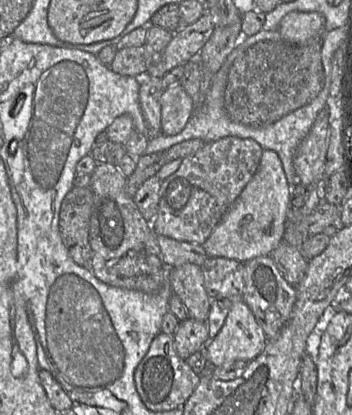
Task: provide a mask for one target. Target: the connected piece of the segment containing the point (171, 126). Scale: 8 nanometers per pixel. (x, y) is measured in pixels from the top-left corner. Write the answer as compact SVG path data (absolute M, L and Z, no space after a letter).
M180 84L166 88L161 96L161 133L169 136L180 133L193 111L193 100Z

